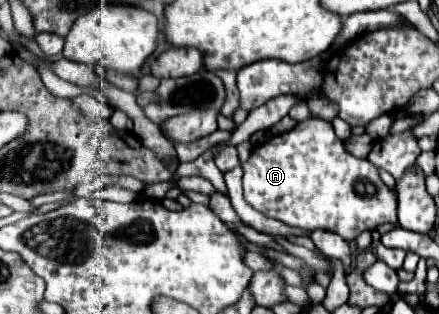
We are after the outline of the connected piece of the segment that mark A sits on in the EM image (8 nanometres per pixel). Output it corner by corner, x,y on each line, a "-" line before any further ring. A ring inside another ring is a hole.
306,120
296,124
290,132
254,148
242,168
246,202
288,226
308,232
324,228
350,242
378,224
396,224
396,192
380,180
378,170
368,160
354,158
344,150
330,122

